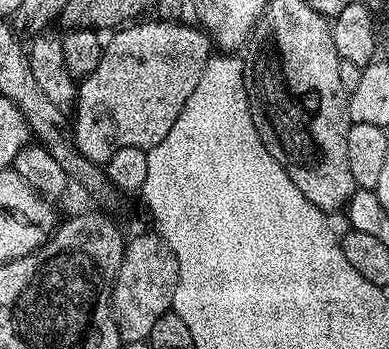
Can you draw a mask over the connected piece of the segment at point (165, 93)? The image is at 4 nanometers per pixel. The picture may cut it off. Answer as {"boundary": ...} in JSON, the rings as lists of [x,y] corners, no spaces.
{"boundary":[[[144,21],[134,22],[132,25],[122,26],[120,29],[114,30],[113,35],[104,44],[101,60],[99,65],[95,65],[95,69],[91,74],[86,75],[80,80],[77,89],[77,98],[75,100],[75,108],[77,112],[71,115],[71,138],[77,151],[83,157],[87,157],[92,163],[103,165],[115,153],[119,153],[119,149],[148,149],[159,145],[159,141],[163,141],[163,137],[167,137],[167,133],[171,133],[171,125],[175,125],[175,117],[179,117],[179,113],[183,109],[183,105],[187,105],[187,97],[191,97],[191,93],[195,93],[195,85],[199,85],[199,77],[203,77],[203,69],[205,63],[211,58],[211,40],[209,32],[200,26],[185,23],[186,21],[143,23]]]}

